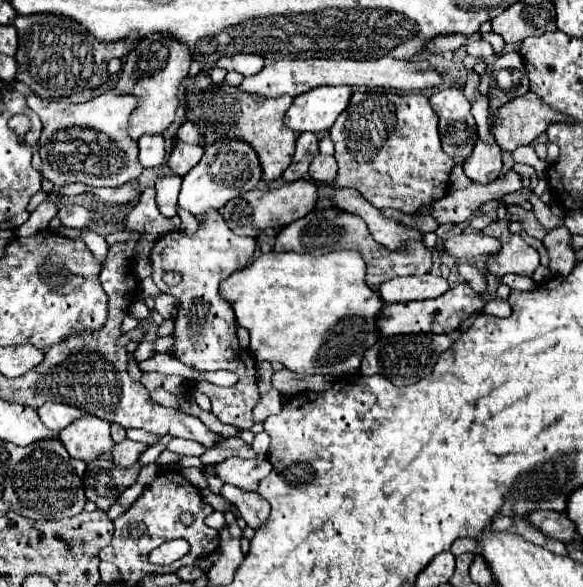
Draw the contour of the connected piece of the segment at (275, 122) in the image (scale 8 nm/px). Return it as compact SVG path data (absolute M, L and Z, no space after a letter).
M211 84L207 90L197 90L187 98L185 116L189 122L199 126L203 136L201 146L209 146L221 140L241 140L247 142L261 162L261 180L271 182L277 180L283 170L291 164L295 152L295 132L283 126L283 114L291 106L291 96L279 98L263 98L259 94L243 92L241 88L229 84Z

